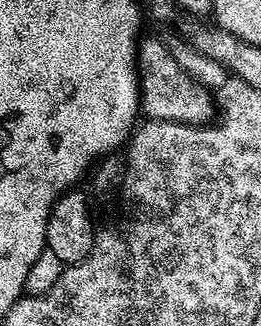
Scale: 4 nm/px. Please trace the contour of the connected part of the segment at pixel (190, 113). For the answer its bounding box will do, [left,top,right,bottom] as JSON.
[138,37,218,125]

